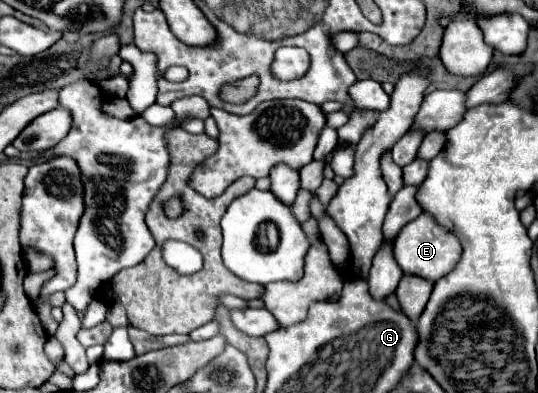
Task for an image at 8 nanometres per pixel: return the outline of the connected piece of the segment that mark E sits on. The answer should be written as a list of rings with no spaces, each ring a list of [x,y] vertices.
[[[422,213],[420,217],[416,217],[412,223],[408,223],[398,237],[394,239],[394,259],[400,265],[400,269],[404,273],[412,273],[418,277],[428,277],[428,281],[438,281],[440,277],[444,277],[448,271],[454,269],[456,261],[460,259],[460,243],[458,239],[446,231],[444,227],[440,227],[436,221],[432,221],[430,215]]]

